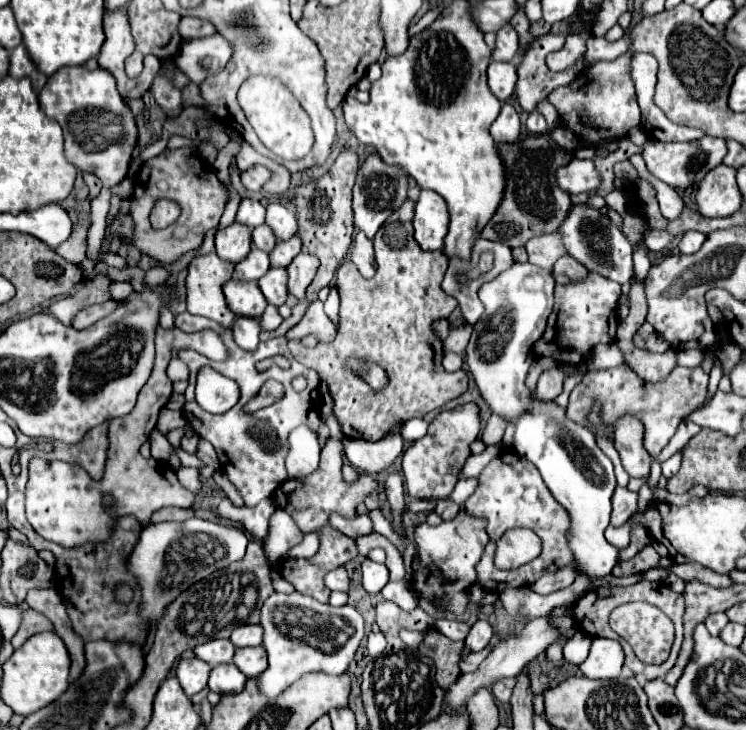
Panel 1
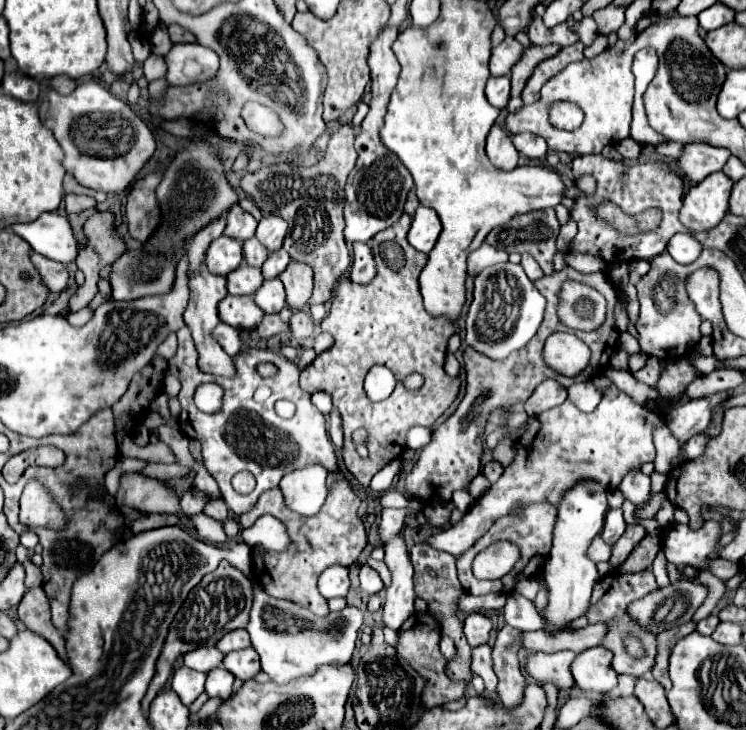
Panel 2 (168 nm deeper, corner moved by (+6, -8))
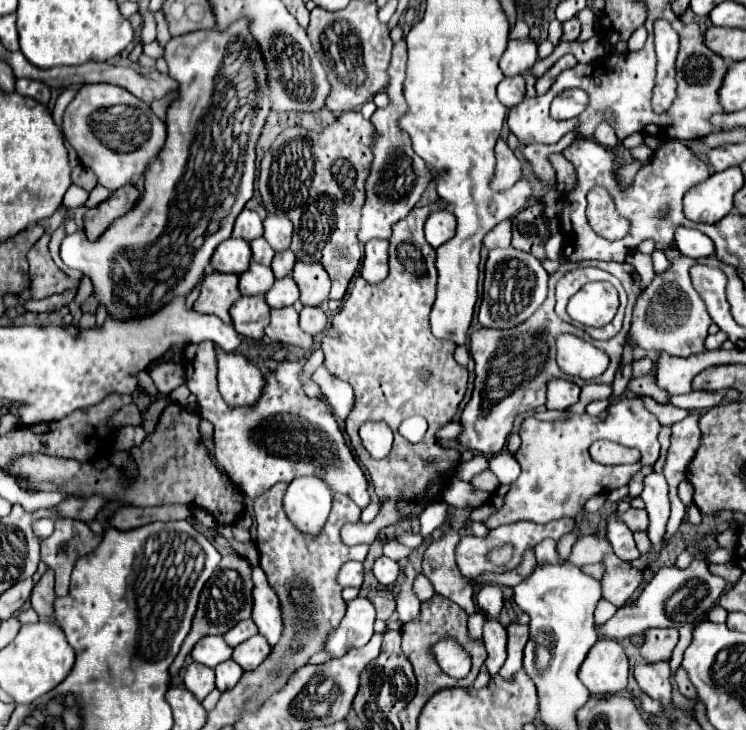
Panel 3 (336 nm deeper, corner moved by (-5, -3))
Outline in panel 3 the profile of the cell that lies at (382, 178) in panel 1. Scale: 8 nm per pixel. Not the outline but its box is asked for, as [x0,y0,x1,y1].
[359,40,431,244]

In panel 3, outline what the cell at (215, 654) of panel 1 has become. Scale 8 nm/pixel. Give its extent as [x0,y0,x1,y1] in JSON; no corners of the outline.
[191,636,233,668]

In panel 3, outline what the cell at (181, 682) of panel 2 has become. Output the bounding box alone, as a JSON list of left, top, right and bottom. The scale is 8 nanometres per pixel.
[183,662,215,700]

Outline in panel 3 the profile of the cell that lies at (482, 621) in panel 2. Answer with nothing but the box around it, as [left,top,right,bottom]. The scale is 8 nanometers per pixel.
[477,586,503,620]

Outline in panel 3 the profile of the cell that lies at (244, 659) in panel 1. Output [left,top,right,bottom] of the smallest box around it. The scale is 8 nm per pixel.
[233,634,271,672]

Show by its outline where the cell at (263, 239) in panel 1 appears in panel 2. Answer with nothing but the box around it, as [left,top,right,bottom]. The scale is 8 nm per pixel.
[242,237,268,267]

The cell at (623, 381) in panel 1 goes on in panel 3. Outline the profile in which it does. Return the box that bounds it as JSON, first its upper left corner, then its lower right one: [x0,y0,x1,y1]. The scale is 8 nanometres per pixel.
[483,396,661,530]

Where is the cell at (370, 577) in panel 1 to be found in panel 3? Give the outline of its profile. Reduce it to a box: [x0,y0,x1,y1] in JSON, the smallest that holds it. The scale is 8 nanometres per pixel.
[373,556,399,586]

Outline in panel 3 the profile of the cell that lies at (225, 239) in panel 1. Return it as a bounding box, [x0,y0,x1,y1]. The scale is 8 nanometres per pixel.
[211,238,251,274]

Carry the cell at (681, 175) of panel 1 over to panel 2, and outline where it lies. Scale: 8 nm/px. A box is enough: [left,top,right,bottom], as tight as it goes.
[678,143,730,183]

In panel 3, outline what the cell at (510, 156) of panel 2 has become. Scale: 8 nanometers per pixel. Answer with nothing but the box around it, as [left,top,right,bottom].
[493,138,521,190]

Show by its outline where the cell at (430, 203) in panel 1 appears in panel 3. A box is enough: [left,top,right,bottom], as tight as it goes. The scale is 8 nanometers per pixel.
[425,208,455,248]

